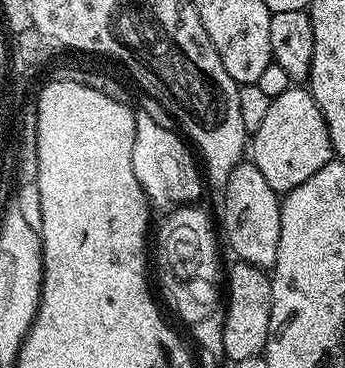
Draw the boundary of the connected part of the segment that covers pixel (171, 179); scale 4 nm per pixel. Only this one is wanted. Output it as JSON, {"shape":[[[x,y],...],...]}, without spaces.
{"shape":[[[136,110],[134,117],[136,133],[135,143],[132,144],[132,170],[135,171],[146,200],[154,208],[167,207],[166,209],[194,204],[200,200],[203,179],[186,140],[176,130],[173,132],[161,125],[147,111]]]}

